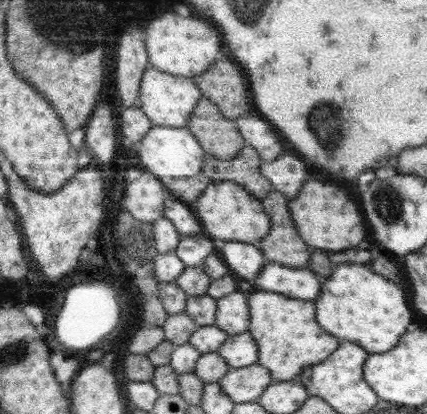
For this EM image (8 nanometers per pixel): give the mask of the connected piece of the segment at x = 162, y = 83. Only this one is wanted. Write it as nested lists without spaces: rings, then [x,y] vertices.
[[[153,67],[144,70],[140,82],[140,91],[137,105],[154,126],[185,128],[189,117],[197,106],[197,101],[203,98],[201,90],[199,90],[196,82],[193,82],[192,77],[167,74]]]

